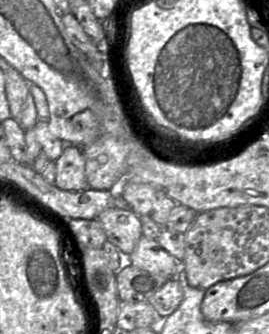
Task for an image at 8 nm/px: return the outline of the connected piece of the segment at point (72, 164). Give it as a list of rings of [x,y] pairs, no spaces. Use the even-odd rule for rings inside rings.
[[[66,144],[55,163],[55,186],[65,191],[80,191],[88,188],[85,177],[85,159],[81,148]]]

